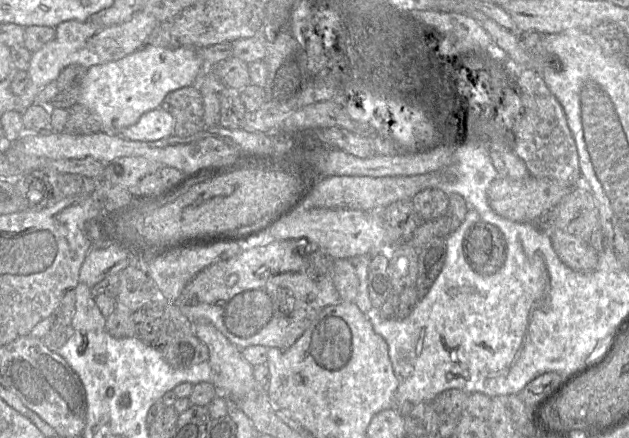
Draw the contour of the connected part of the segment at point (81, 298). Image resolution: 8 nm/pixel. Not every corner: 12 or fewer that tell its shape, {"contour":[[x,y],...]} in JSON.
{"contour":[[74,288],[71,327],[87,332],[105,329],[106,317],[97,307],[91,288]]}

